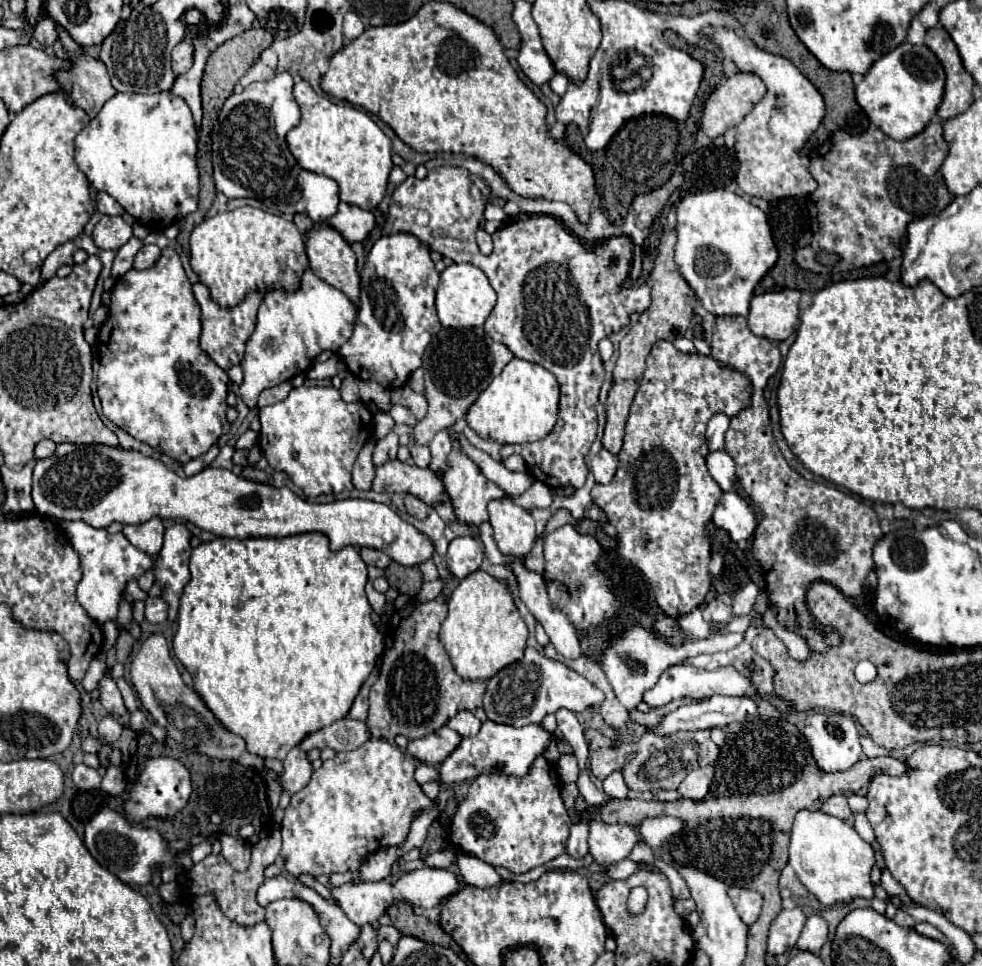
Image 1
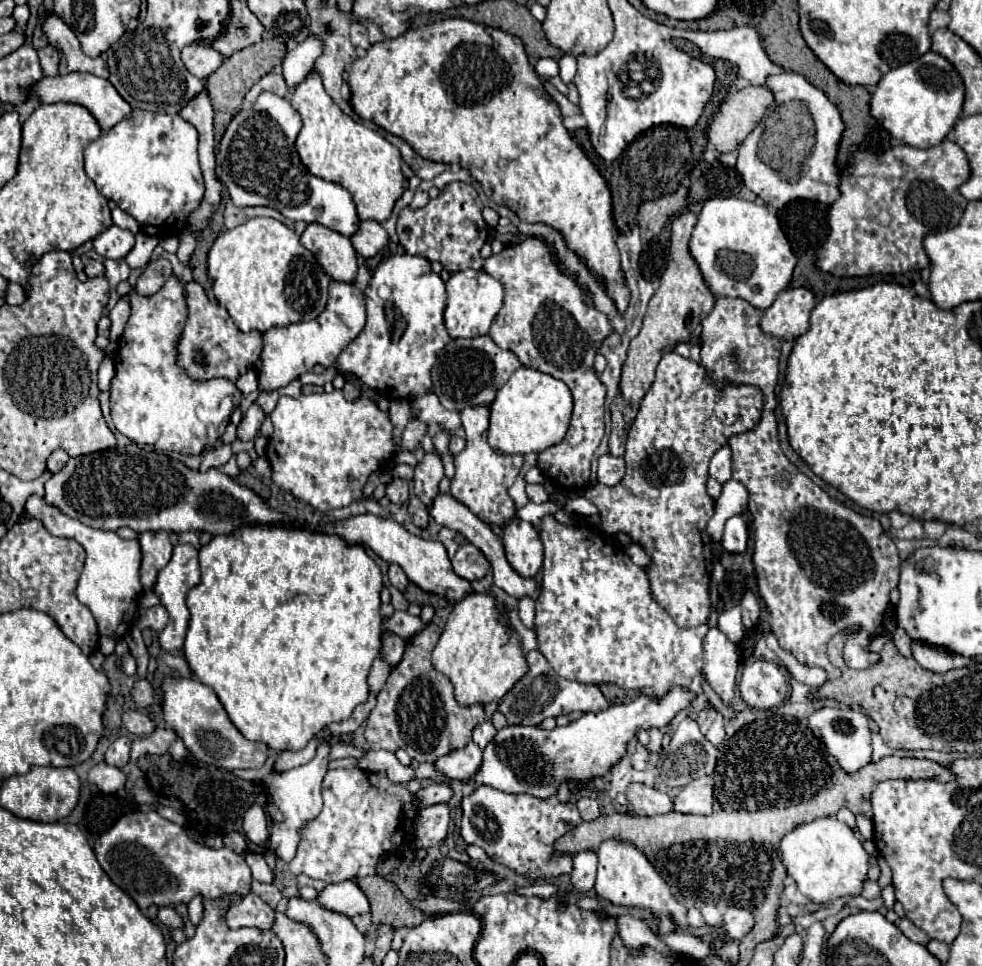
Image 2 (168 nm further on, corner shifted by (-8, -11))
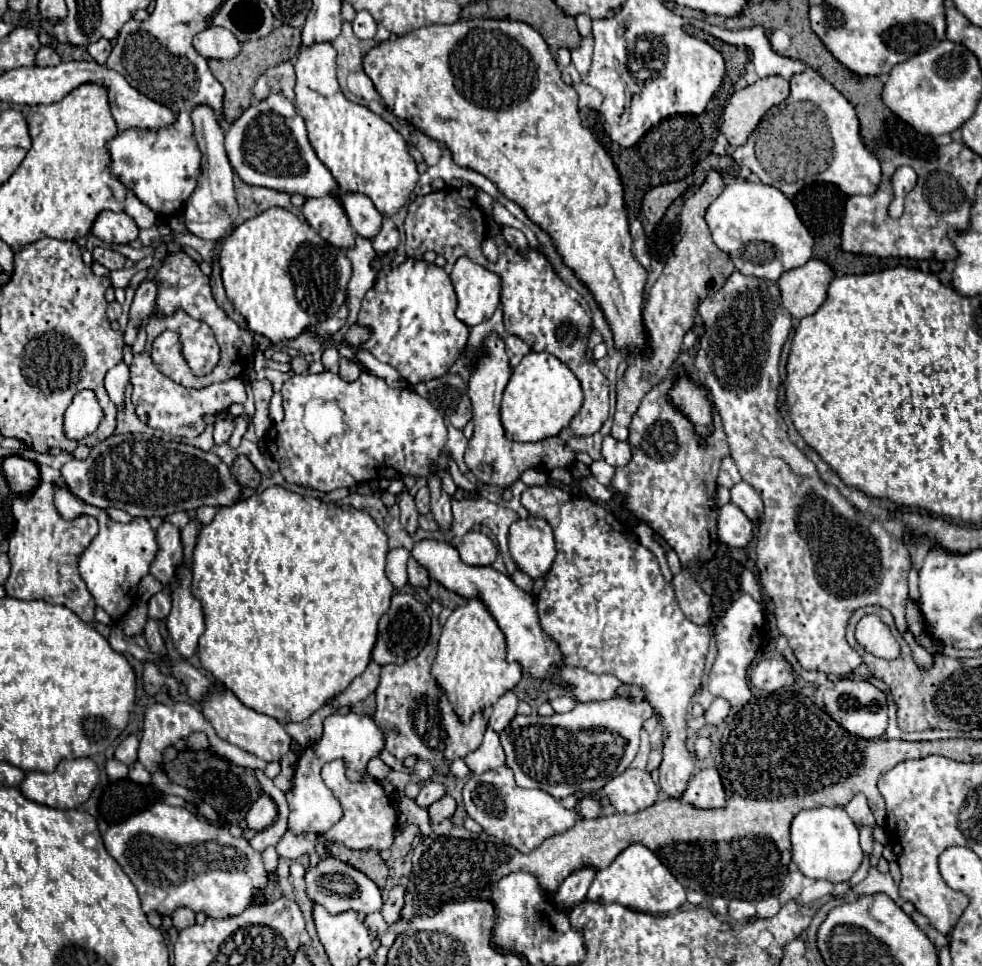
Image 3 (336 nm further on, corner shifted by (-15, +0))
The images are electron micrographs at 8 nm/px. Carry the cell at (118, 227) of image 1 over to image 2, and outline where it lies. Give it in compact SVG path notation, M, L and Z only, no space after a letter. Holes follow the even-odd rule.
M111 225L107 231L97 235L93 241L95 251L107 259L123 259L133 249L133 245L135 245L133 233L117 225Z

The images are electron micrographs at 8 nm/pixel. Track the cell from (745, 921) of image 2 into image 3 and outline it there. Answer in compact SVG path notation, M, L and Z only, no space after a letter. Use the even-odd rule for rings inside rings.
M732 900L728 904L728 914L736 920L736 922L746 922L756 914L756 908L752 902L746 900Z

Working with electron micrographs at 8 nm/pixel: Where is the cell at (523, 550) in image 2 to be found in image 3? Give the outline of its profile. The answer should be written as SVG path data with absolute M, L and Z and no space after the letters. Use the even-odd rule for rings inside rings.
M528 516L516 520L510 526L508 544L516 566L534 580L546 576L556 558L554 534L544 518Z

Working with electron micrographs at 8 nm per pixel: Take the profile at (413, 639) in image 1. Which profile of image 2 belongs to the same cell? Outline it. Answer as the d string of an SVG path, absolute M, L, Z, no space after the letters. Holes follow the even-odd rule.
M429 623L407 641L403 661L391 671L385 687L377 695L377 705L365 721L365 739L373 751L385 749L395 753L397 749L405 749L419 763L435 763L439 757L463 749L471 741L473 729L485 721L483 705L457 705L451 681L435 671L431 651L439 635L439 627Z

